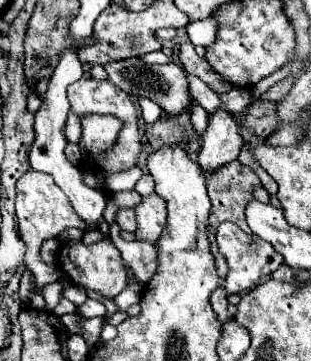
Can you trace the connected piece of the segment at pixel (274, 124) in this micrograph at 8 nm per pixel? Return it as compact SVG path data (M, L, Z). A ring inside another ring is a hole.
M253 101L253 105L249 107L247 115L245 115L245 125L253 127L253 131L257 131L257 135L267 137L271 133L275 133L281 125L279 117L277 117L277 103L271 101Z

